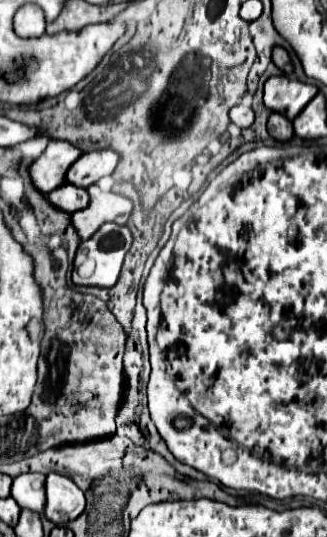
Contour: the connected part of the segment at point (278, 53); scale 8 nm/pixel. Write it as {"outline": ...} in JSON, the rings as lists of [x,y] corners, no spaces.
{"outline":[[[274,47],[274,49],[272,49],[272,61],[274,61],[274,65],[276,65],[280,71],[284,71],[284,73],[290,73],[290,71],[292,71],[290,57],[288,57],[288,53],[286,53],[284,47]]]}

